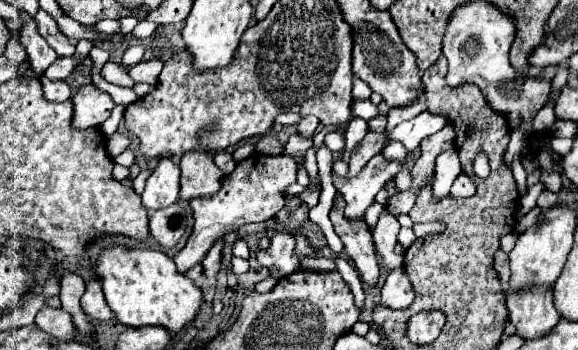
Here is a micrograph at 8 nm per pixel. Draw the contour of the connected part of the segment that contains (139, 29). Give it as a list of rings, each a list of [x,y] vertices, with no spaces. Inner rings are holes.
[[[140,20],[138,22],[138,26],[134,28],[134,36],[136,38],[148,38],[148,36],[152,36],[154,34],[154,30],[158,28],[158,24],[156,22],[148,22],[148,20]]]

